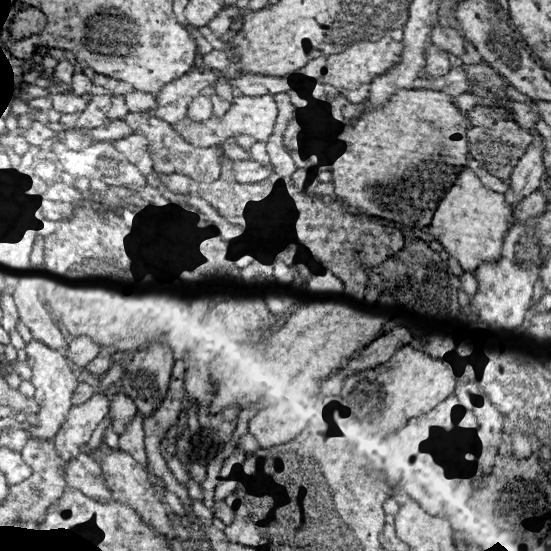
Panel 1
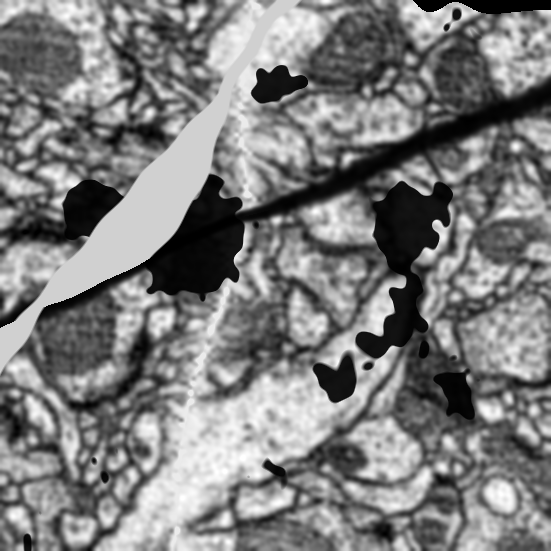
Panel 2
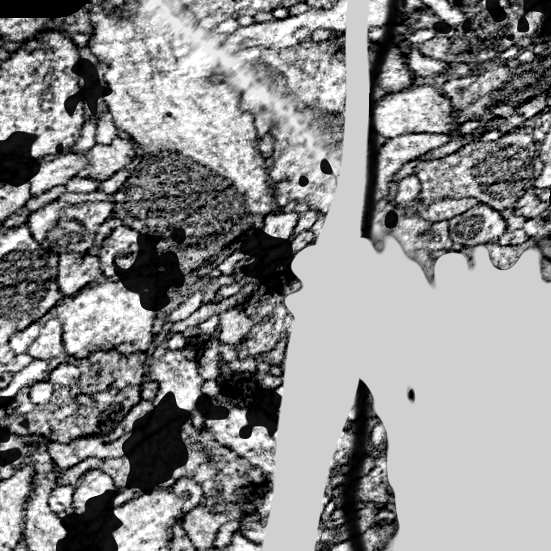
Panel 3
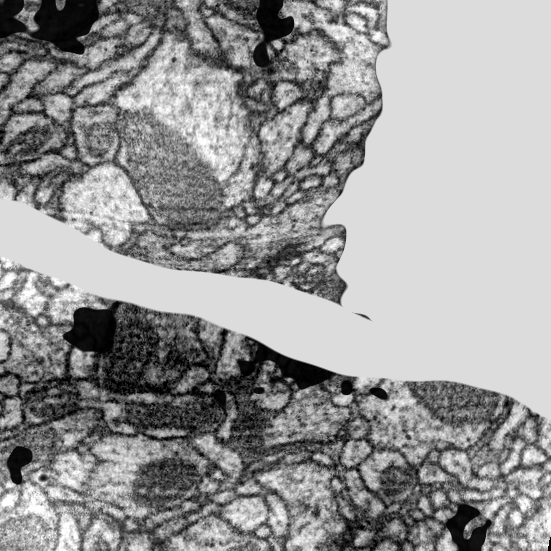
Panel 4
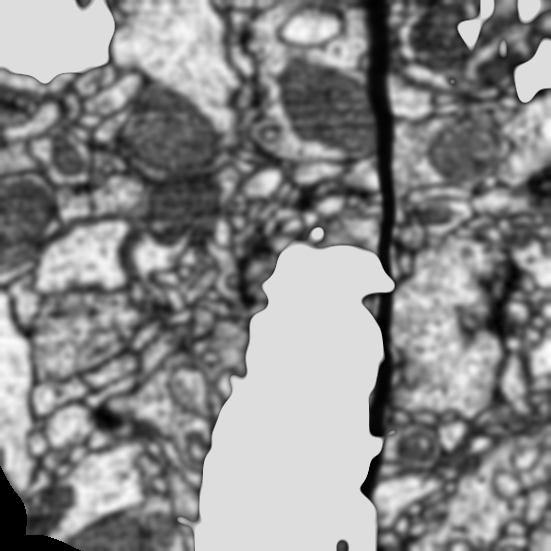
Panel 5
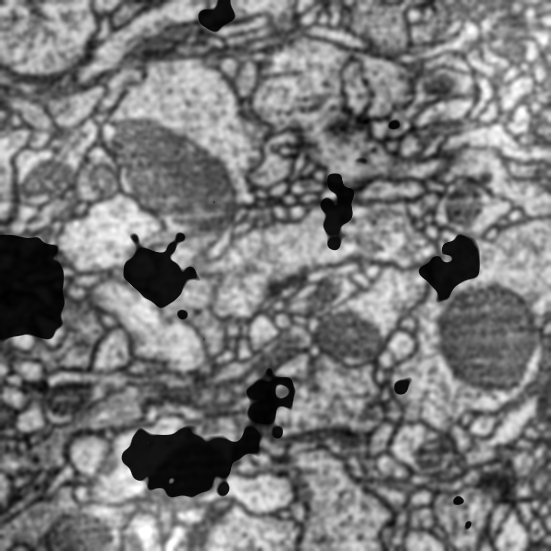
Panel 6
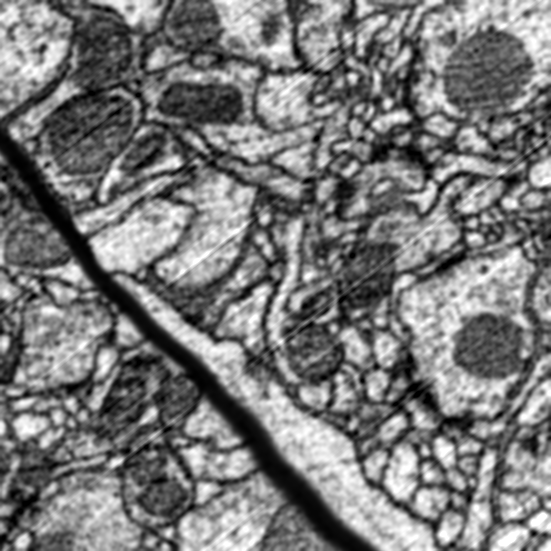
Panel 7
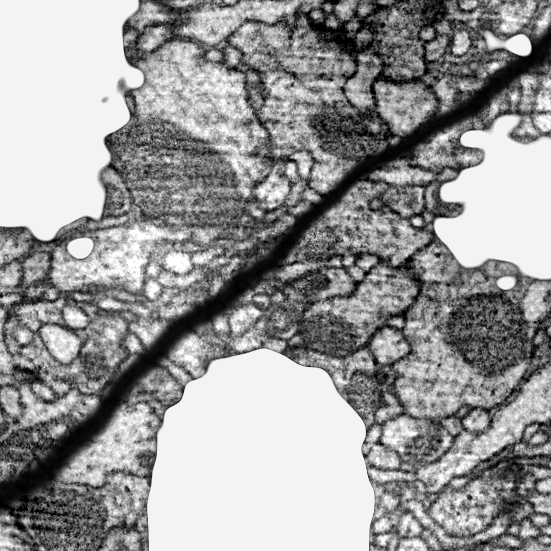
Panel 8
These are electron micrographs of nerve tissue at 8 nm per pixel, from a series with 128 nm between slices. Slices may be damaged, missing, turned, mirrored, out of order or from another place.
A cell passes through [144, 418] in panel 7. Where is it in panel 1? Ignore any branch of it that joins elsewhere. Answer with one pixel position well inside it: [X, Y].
[489, 427]

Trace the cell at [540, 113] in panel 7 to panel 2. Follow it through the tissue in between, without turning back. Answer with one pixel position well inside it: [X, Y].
[24, 117]

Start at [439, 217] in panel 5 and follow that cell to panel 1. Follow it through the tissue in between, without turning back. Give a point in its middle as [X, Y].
[99, 161]

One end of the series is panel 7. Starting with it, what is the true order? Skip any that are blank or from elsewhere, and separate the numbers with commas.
7, 2, 1, 4, 6, 8, 3, 5

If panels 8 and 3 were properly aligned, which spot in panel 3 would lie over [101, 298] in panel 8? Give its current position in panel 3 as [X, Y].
[116, 347]

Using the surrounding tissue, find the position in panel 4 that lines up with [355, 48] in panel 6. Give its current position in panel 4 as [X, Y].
[357, 34]

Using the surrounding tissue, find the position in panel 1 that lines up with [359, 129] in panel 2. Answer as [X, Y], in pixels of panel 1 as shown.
[383, 68]

